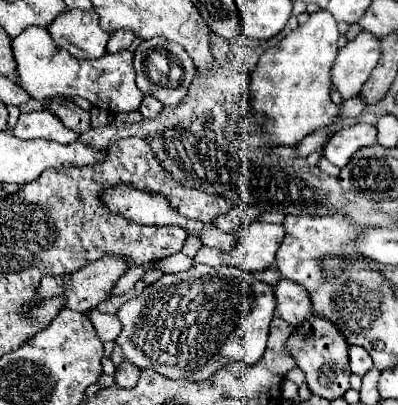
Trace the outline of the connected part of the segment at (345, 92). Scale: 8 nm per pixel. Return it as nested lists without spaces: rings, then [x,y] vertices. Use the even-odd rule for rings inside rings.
[[[362,32],[350,40],[336,56],[332,66],[332,84],[342,100],[360,94],[360,86],[380,58],[380,40],[372,32]]]

